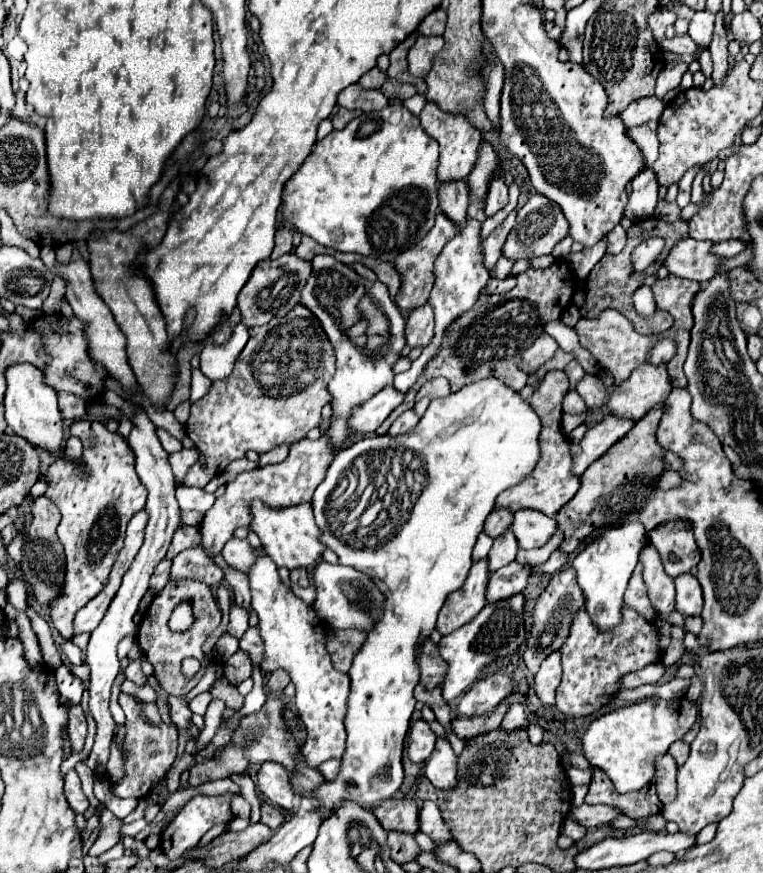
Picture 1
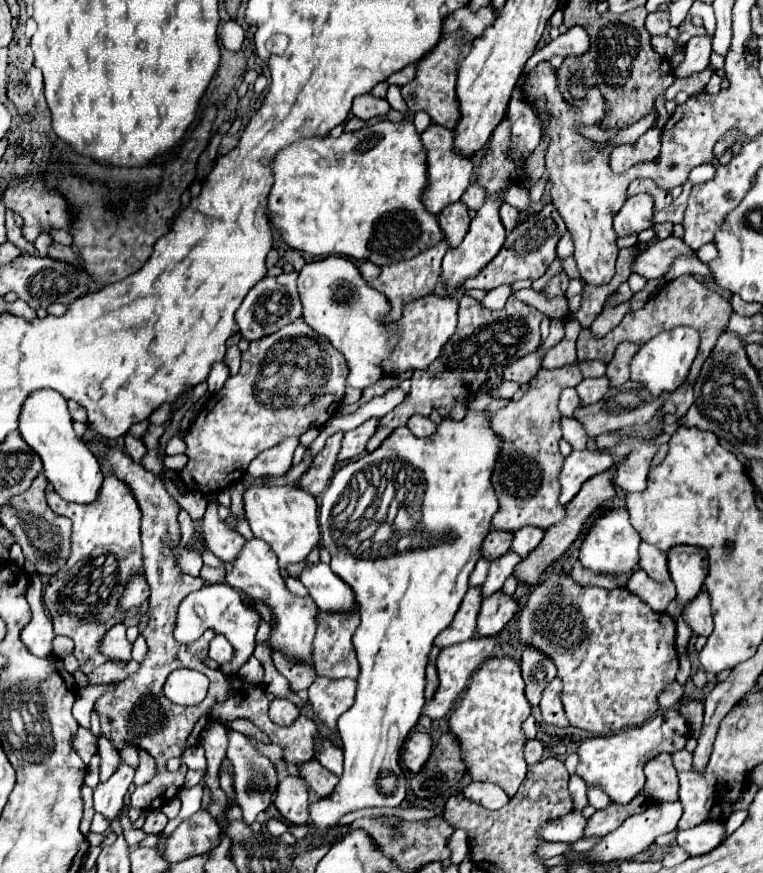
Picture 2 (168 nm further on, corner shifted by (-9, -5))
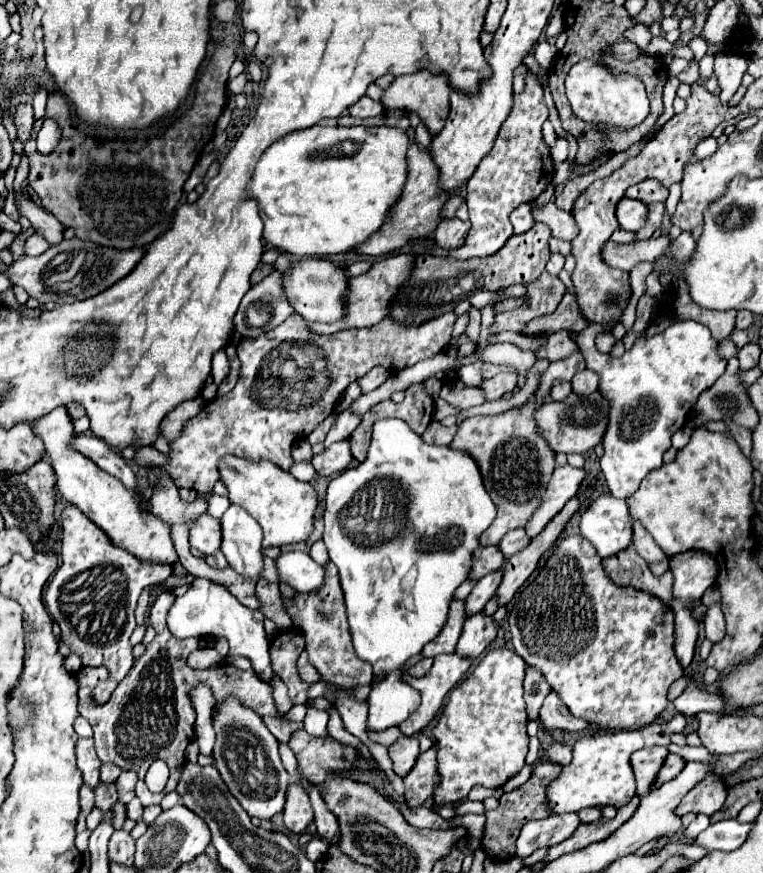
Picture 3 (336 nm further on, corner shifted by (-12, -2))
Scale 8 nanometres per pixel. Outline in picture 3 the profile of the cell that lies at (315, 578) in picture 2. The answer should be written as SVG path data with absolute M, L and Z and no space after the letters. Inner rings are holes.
M286 552L276 560L280 580L298 592L318 592L324 586L326 568L306 552Z

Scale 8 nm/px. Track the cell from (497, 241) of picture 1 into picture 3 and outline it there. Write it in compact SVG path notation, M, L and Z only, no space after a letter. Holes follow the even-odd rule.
M558 138L556 146L550 150L550 156L552 156L552 162L554 162L554 164L560 164L560 162L568 156L568 140Z

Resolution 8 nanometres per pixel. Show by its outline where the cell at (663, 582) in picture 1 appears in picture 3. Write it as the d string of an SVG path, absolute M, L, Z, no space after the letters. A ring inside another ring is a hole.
M634 522L632 544L634 544L636 552L638 552L648 564L654 564L654 562L662 562L662 560L666 560L664 550L654 542L654 538L652 538L652 536L642 528L642 524L638 524L638 522Z

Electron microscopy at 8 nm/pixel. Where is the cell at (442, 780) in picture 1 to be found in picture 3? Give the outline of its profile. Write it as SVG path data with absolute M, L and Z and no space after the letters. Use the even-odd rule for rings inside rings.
M474 786L468 794L468 800L484 800L488 796L494 796L494 798L500 798L504 794L502 788L486 788L486 786Z

